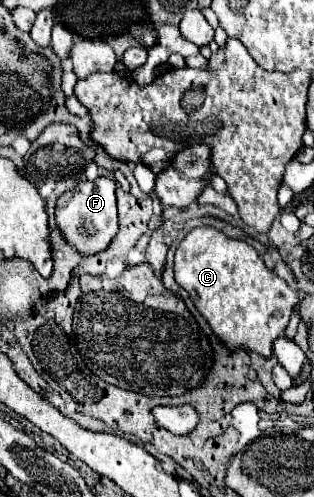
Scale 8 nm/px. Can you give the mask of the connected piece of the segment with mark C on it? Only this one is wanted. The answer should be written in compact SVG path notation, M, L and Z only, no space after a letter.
M196 227L184 237L174 255L174 277L176 283L190 293L196 309L206 317L214 333L230 349L246 347L262 357L272 355L272 341L284 333L292 309L298 303L296 293L286 285L284 279L280 279L272 269L264 265L262 257L256 253L252 245L240 239L232 239L214 227Z

